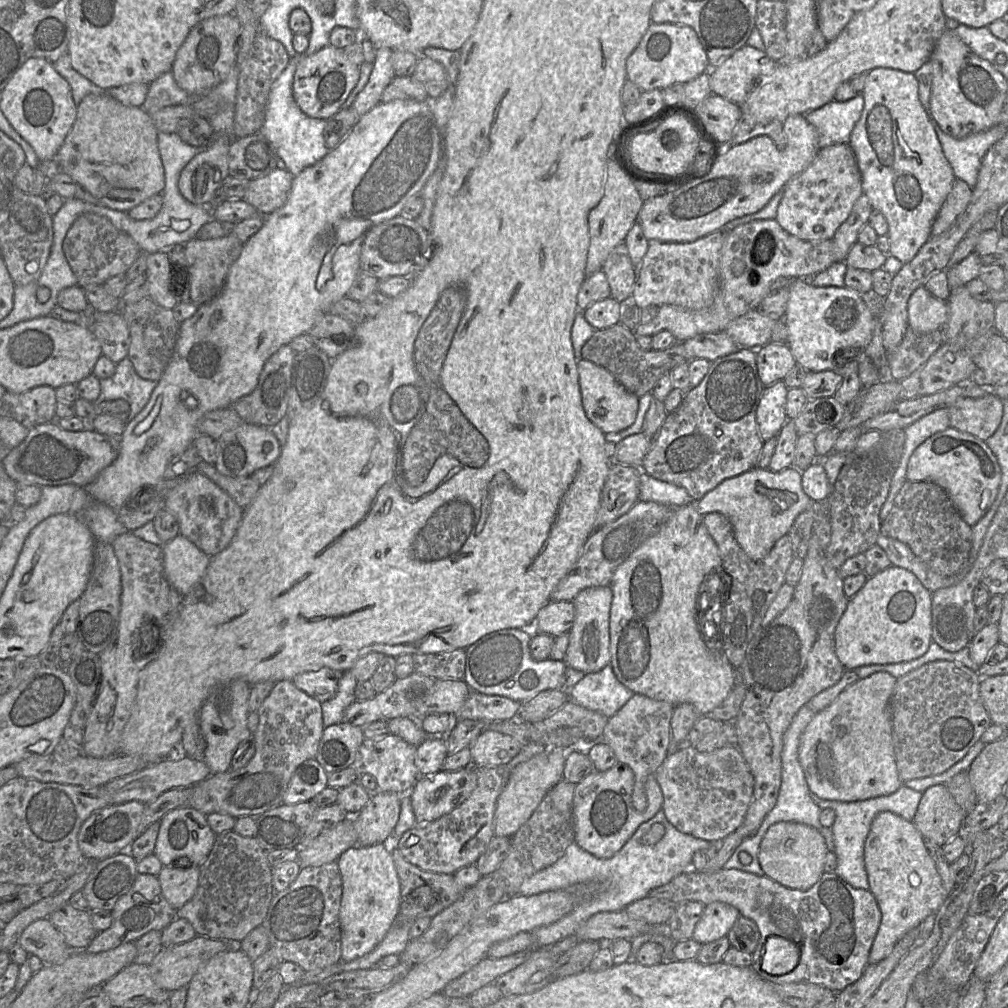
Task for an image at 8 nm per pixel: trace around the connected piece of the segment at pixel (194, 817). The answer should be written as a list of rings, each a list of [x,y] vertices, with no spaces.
[[[190,807],[175,808],[166,813],[160,820],[160,829],[154,847],[154,854],[163,866],[178,865],[182,858],[188,858],[192,865],[201,866],[207,859],[216,834],[207,822],[207,815]]]

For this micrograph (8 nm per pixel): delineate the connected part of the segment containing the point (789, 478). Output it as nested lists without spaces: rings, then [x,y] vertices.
[[[755,466],[724,480],[694,504],[702,516],[712,512],[725,516],[746,555],[752,560],[760,560],[770,552],[777,540],[788,534],[796,518],[815,504],[802,489],[801,472],[793,466],[780,472]]]

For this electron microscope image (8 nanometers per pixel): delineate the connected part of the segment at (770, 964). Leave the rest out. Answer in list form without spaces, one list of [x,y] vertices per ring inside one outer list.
[[[771,935],[767,937],[761,954],[761,967],[771,975],[791,972],[799,962],[799,946],[786,938]]]

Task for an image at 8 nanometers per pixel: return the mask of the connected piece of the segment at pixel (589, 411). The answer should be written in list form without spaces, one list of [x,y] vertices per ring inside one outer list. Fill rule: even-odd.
[[[585,359],[577,361],[582,406],[588,419],[604,434],[620,432],[635,421],[639,398],[627,391],[604,367]]]

